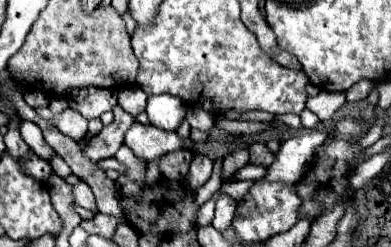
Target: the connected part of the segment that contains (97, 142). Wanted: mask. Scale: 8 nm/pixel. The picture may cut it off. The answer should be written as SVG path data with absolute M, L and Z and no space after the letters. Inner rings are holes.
M118 104L112 110L114 120L109 126L105 126L97 136L87 136L79 140L79 148L89 156L89 160L99 162L105 158L115 156L115 152L123 144L123 136L127 128L133 124L133 116L129 116Z

